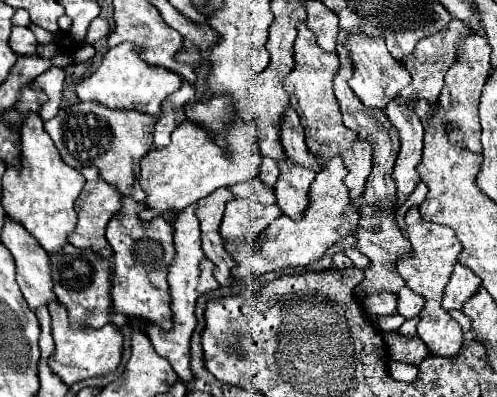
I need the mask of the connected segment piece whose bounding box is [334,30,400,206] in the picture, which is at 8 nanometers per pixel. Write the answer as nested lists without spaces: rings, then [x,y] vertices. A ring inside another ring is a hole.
[[[340,30],[338,34],[338,58],[340,58],[340,70],[336,72],[334,76],[334,94],[338,98],[338,104],[340,104],[340,110],[342,110],[342,118],[344,118],[344,126],[346,128],[352,128],[356,130],[362,140],[368,140],[374,148],[374,162],[372,162],[372,174],[368,176],[368,182],[366,182],[366,190],[364,194],[360,196],[360,204],[382,204],[382,206],[396,206],[396,182],[392,178],[392,170],[394,170],[394,162],[396,162],[396,156],[400,150],[400,138],[398,138],[398,132],[396,128],[392,126],[388,116],[384,114],[384,110],[378,110],[378,108],[368,108],[364,104],[360,104],[360,98],[354,96],[352,88],[346,86],[348,84],[348,78],[352,76],[352,62],[348,58],[348,50],[344,46],[344,40],[346,40],[348,32],[346,30]]]

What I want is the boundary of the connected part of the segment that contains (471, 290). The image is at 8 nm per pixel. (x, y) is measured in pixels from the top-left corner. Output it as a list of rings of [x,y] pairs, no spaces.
[[[456,262],[450,282],[444,290],[444,308],[446,310],[462,310],[464,302],[470,296],[474,296],[478,288],[480,288],[480,280],[474,276],[474,272]]]

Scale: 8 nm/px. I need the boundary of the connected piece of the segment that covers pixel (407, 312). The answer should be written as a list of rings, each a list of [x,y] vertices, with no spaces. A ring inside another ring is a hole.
[[[404,286],[398,292],[398,314],[404,318],[414,318],[422,312],[424,308],[424,298],[416,292],[412,292],[408,286]]]

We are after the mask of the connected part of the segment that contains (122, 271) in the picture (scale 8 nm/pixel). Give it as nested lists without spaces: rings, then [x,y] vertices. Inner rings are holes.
[[[130,196],[122,198],[122,208],[108,222],[106,238],[114,250],[114,276],[112,276],[112,304],[114,312],[122,312],[128,318],[142,318],[156,322],[160,328],[172,328],[170,292],[168,292],[168,266],[174,258],[174,228],[164,216],[156,216],[150,222],[140,220],[140,212],[146,210],[144,202],[136,202]]]

